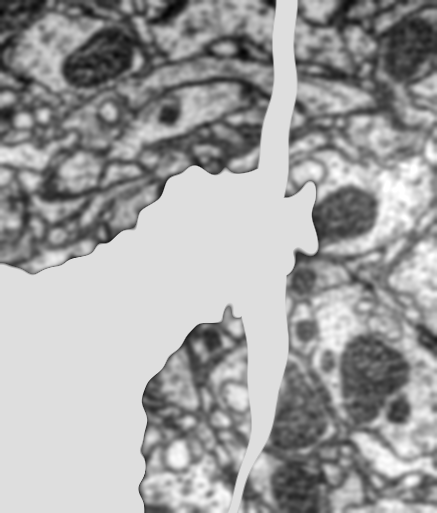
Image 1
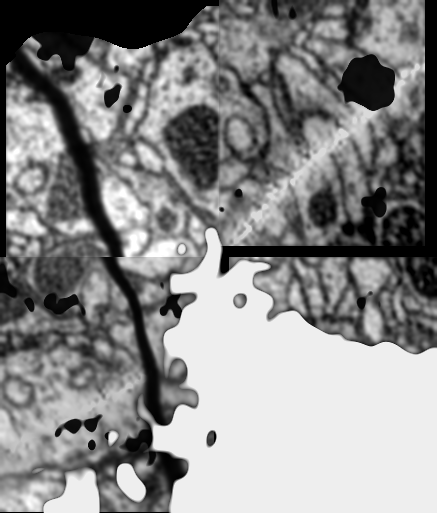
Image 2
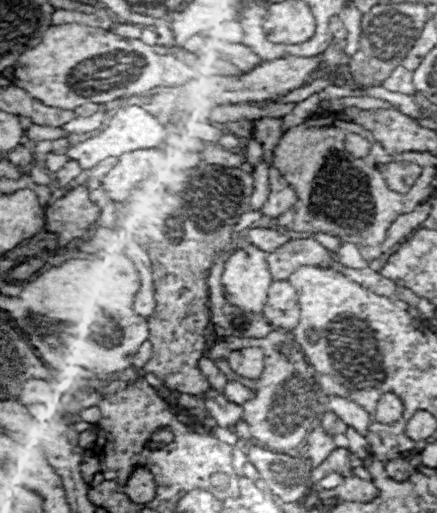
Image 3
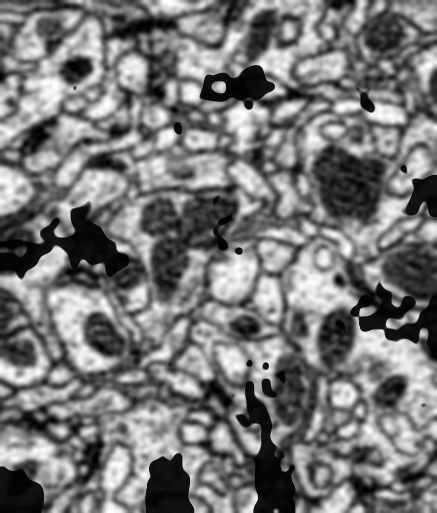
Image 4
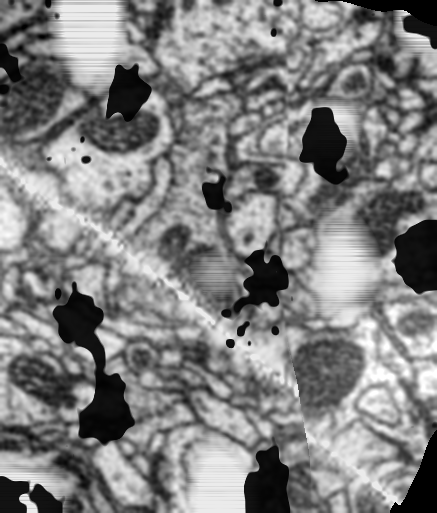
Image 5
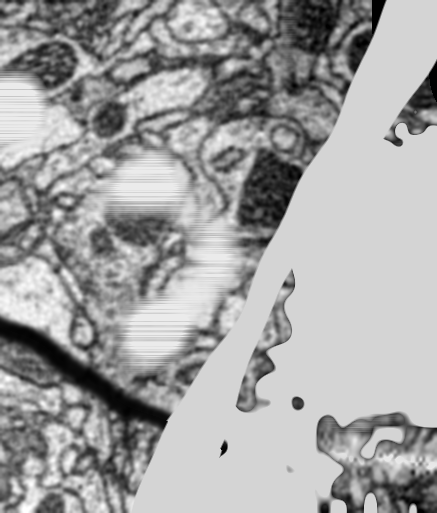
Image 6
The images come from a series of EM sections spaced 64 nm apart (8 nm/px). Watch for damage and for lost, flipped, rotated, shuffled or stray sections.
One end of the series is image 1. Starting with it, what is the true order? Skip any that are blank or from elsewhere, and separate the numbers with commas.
1, 2, 6, 3, 5, 4

